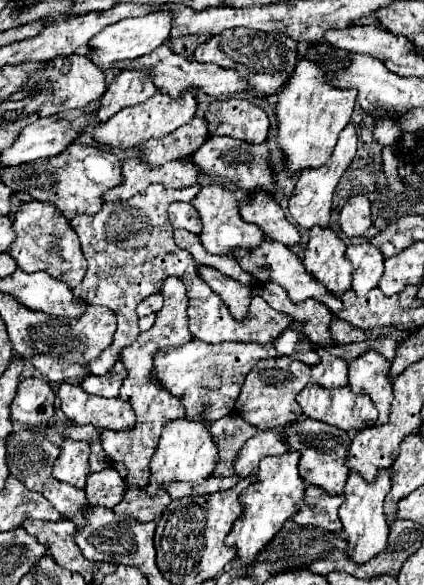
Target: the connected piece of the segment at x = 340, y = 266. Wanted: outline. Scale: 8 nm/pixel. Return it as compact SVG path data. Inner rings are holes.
M314 226L304 252L304 266L322 286L334 296L342 296L350 290L352 266L344 256L346 244L330 228Z

